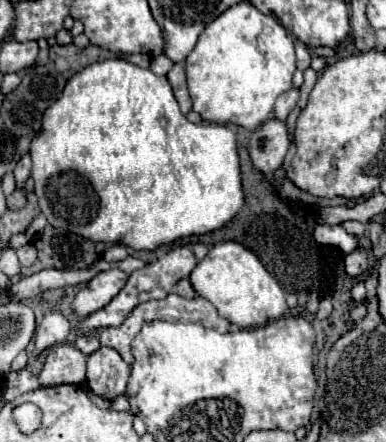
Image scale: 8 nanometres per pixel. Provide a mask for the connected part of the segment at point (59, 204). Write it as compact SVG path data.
M111 58L103 62L89 64L81 72L73 74L69 82L63 88L61 98L45 110L41 132L31 142L31 160L33 170L31 178L35 180L35 194L39 198L39 208L45 214L47 222L57 230L69 230L73 234L79 234L83 238L89 238L91 242L117 242L131 246L135 250L155 250L161 244L193 236L193 234L207 234L223 224L227 224L243 206L243 190L241 190L241 176L239 176L239 156L237 156L237 138L235 132L229 130L223 124L207 122L207 124L193 124L189 122L173 96L173 90L169 86L169 80L165 76L157 76L149 68L141 68L133 62L127 62L123 58Z

